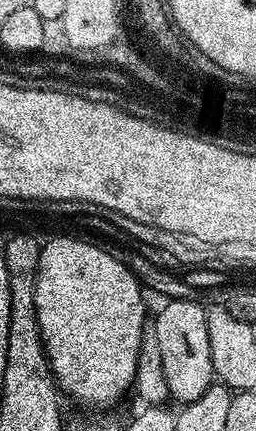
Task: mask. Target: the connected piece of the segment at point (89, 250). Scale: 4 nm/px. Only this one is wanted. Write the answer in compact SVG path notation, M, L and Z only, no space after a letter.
M52 237L46 240L40 247L40 262L38 263L38 275L34 287L34 307L38 315L38 331L44 344L44 350L48 356L48 362L52 368L52 375L56 378L56 384L65 398L73 397L80 405L93 405L93 410L104 411L107 405L116 405L133 388L136 379L136 368L138 367L138 347L142 343L144 326L144 297L140 294L142 288L135 272L131 273L118 258L88 241L79 241L76 237Z

